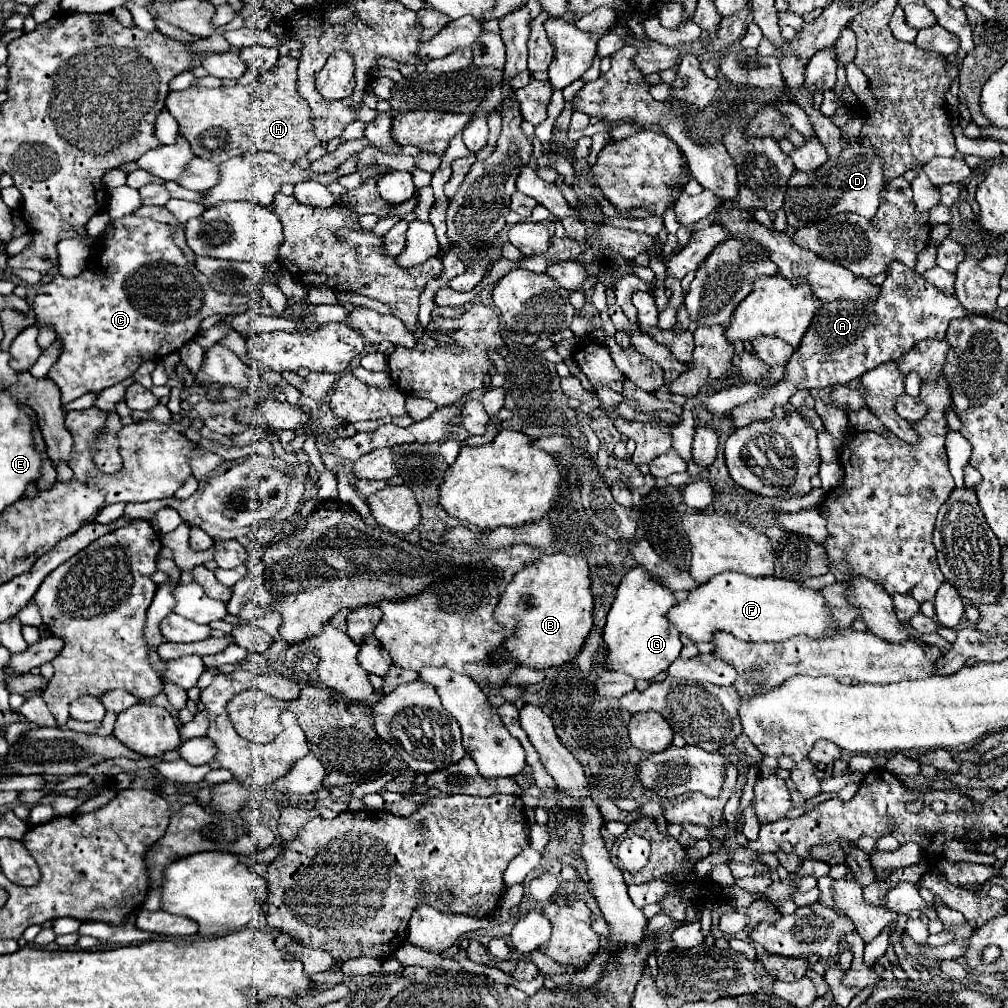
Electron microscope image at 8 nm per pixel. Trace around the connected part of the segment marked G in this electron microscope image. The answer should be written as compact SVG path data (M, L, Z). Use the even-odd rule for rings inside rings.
M643 567L631 569L617 589L615 601L607 615L603 641L607 645L607 667L623 671L635 679L653 681L655 675L667 671L667 667L679 657L681 641L675 625L667 623L667 611L677 605L669 587L659 583Z

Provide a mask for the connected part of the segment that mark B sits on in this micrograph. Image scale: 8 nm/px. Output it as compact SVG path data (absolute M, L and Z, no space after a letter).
M555 553L525 565L507 585L495 609L495 619L513 631L505 647L521 665L543 669L571 661L593 629L593 593L587 559L583 555Z

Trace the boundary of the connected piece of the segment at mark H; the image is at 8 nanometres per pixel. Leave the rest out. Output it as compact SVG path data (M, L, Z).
M281 57L277 61L275 71L265 71L257 81L251 85L235 85L235 87L191 87L185 91L171 91L167 97L165 107L179 123L181 135L189 141L195 155L223 163L235 155L241 155L249 149L263 149L271 151L283 159L295 161L307 155L307 151L315 145L319 145L319 139L315 139L313 123L311 123L311 107L309 103L299 95L297 91L297 59Z

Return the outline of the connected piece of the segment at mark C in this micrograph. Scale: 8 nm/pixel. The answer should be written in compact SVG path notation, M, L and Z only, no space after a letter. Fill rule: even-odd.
M125 215L107 225L101 247L89 265L77 277L63 277L57 273L47 285L41 285L35 297L35 325L53 327L61 341L61 353L47 377L59 387L61 401L71 403L87 391L103 391L123 379L131 377L143 363L157 361L175 349L183 347L199 333L203 319L211 315L235 315L249 309L251 297L247 295L223 295L211 287L207 277L185 259L181 249L173 241L169 225L139 217Z

